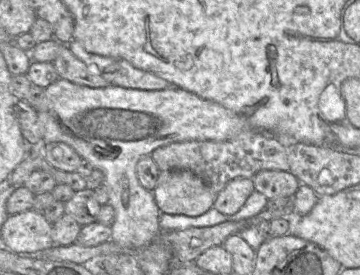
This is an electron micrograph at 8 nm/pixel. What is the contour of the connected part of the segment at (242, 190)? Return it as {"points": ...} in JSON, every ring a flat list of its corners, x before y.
{"points":[[237,177,216,195,213,208,226,215,235,214,254,190,252,178]]}

